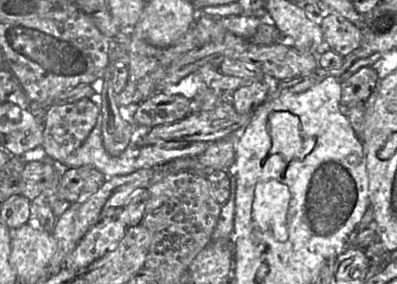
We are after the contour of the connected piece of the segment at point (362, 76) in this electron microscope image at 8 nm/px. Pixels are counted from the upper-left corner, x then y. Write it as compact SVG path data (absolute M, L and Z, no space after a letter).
M372 66L360 68L341 83L342 108L364 105L378 82L378 74Z

